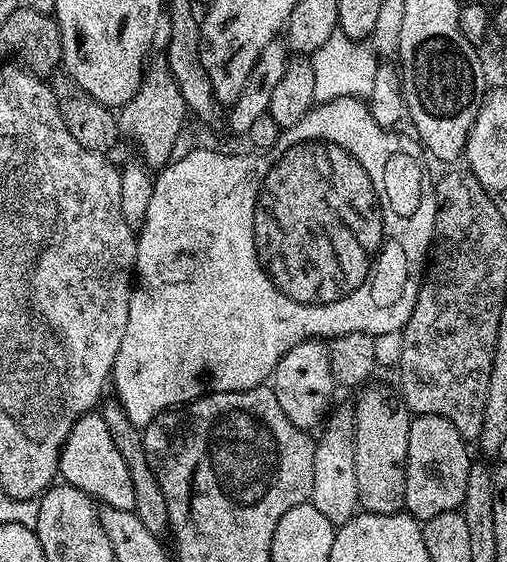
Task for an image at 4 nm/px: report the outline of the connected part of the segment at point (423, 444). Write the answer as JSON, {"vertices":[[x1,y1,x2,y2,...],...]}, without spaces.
{"vertices":[[414,415,409,421,404,511,418,522,435,518,435,514,458,511,467,494,467,474,471,463,469,448,459,430,455,430,447,418]]}

